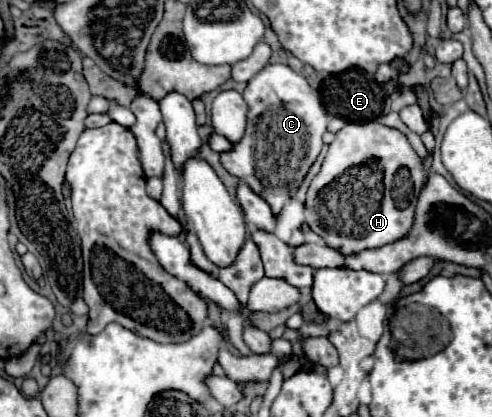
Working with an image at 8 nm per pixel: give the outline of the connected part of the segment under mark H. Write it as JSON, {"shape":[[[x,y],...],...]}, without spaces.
{"shape":[[[378,120],[368,124],[346,124],[340,132],[336,132],[322,170],[308,188],[304,210],[306,222],[318,236],[322,236],[322,240],[330,248],[338,250],[344,256],[354,256],[370,248],[382,248],[410,234],[416,214],[416,202],[422,188],[424,164],[400,130],[388,128]]]}

